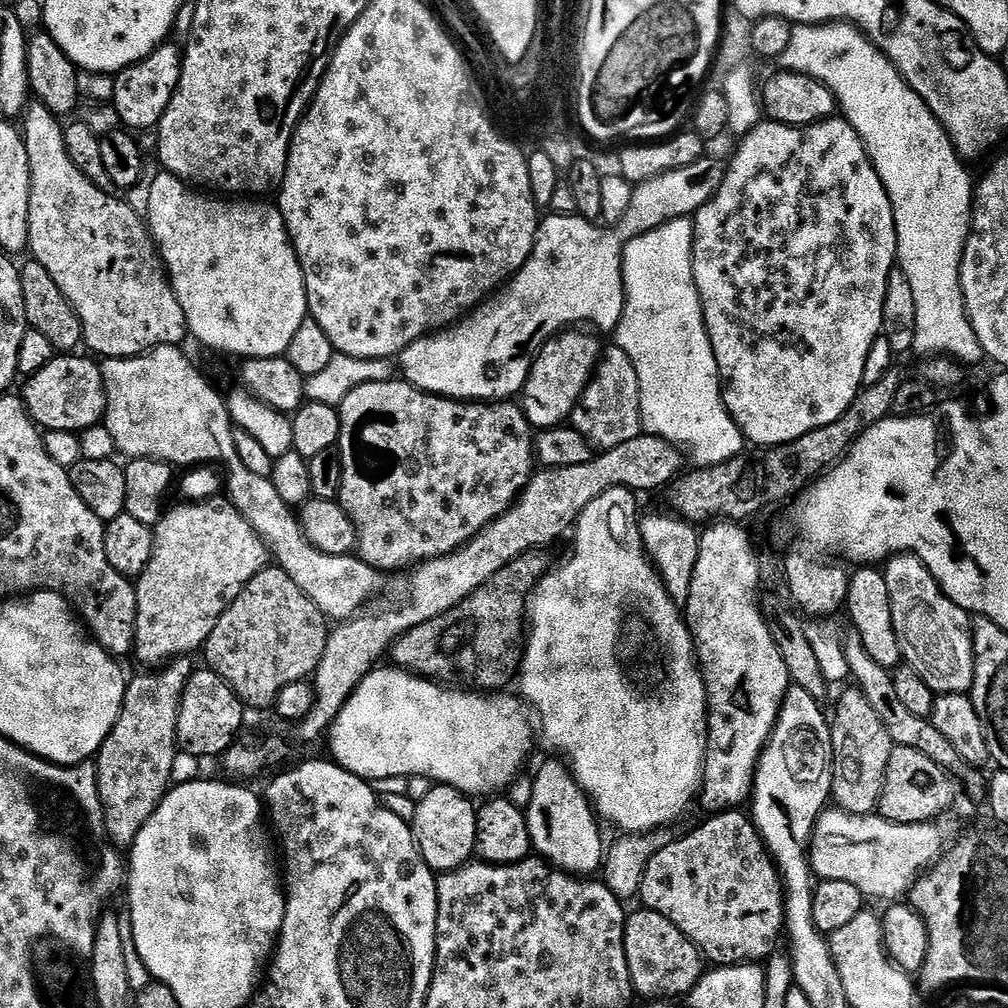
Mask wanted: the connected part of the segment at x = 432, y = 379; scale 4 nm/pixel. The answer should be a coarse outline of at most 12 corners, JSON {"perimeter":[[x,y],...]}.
{"perimeter":[[548,214],[531,256],[403,379],[450,400],[523,393],[537,352],[624,317],[622,240]]}

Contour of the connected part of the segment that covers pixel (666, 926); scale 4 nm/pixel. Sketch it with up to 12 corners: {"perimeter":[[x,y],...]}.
{"perimeter":[[641,907],[624,921],[632,991],[687,997],[704,977],[699,948]]}

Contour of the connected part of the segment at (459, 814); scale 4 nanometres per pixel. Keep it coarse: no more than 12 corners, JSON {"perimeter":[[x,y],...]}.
{"perimeter":[[457,788],[415,801],[412,833],[437,874],[476,851],[477,805]]}

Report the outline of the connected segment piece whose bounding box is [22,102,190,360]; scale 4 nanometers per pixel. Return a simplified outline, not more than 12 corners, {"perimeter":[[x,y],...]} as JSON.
{"perimeter":[[22,117],[56,198],[26,214],[31,259],[123,360],[189,339],[147,223],[66,162],[65,125]]}

